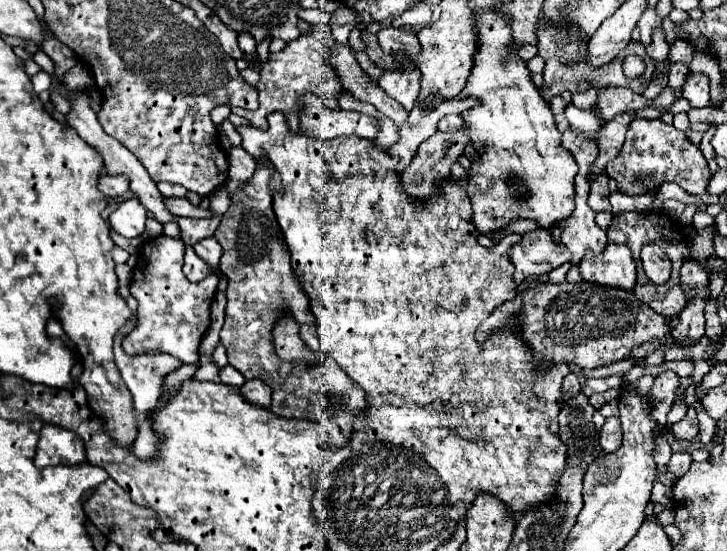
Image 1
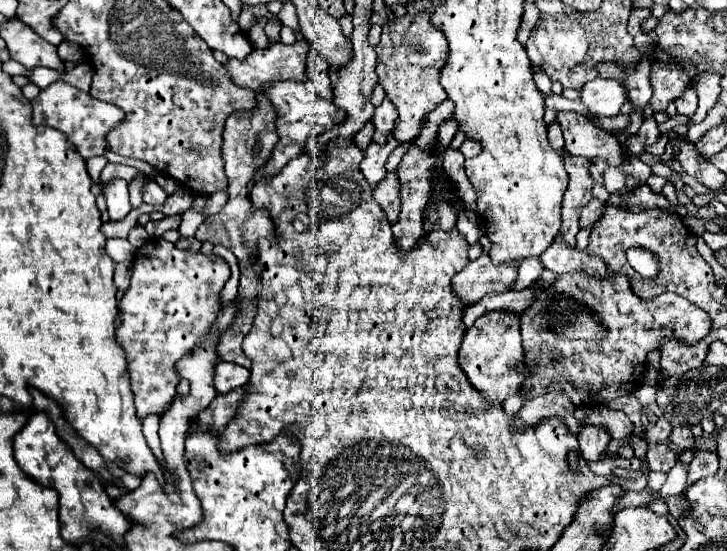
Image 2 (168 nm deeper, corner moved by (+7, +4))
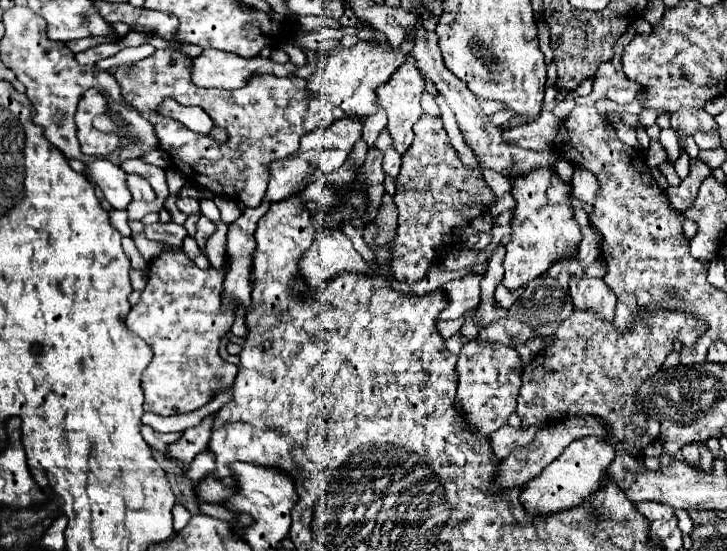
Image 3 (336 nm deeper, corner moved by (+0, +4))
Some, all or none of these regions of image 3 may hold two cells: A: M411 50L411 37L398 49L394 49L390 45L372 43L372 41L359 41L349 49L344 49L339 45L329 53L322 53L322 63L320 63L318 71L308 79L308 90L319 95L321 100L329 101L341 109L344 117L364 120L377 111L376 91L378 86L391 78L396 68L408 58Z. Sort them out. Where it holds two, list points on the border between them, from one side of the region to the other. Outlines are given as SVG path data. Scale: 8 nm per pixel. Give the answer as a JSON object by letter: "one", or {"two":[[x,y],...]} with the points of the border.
{"A":"one"}

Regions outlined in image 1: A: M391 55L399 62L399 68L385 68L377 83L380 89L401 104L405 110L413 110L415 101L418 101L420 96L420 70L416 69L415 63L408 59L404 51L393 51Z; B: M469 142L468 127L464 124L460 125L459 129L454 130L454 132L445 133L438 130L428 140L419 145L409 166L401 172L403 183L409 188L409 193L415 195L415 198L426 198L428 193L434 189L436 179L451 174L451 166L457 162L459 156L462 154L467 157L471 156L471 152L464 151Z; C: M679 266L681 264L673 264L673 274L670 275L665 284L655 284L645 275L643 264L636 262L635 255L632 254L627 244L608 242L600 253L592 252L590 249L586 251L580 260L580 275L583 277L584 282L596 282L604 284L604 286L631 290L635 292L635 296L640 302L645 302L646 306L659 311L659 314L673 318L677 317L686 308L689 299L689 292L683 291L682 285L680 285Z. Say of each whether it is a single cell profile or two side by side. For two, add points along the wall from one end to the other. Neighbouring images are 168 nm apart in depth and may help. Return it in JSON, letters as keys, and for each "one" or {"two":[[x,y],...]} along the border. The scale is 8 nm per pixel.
{"A":"one","B":"one","C":{"two":[[636,262],[636,280],[633,290]]}}

